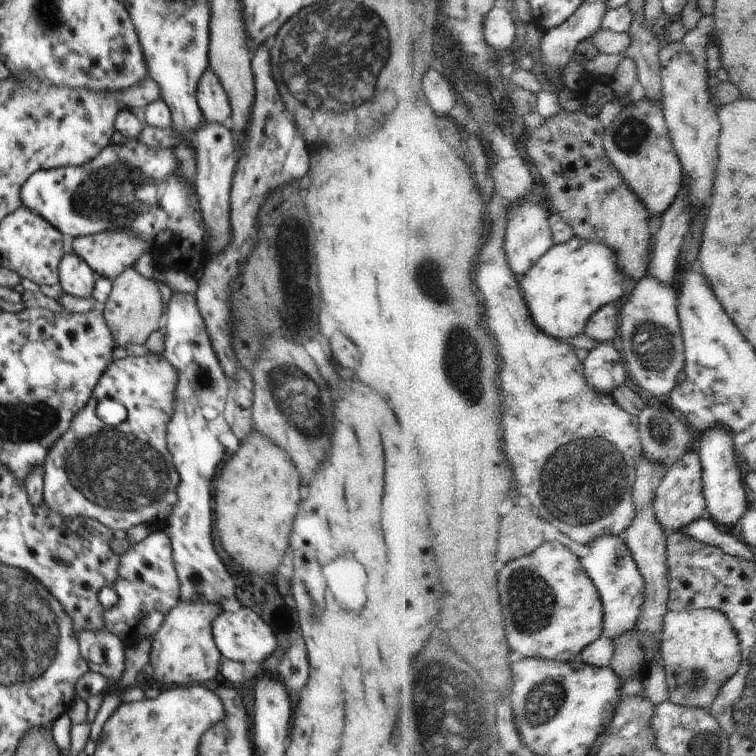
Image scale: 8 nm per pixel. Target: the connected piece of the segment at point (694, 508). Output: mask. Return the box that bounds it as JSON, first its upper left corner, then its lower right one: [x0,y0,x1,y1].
[655,451,708,532]

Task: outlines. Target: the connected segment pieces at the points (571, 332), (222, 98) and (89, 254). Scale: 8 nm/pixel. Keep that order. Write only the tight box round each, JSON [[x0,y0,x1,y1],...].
[[521,236,626,342],[196,69,232,124],[72,225,147,281]]

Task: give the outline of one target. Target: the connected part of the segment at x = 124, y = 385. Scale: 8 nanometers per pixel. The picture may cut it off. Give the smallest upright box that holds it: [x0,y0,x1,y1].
[42,353,180,532]

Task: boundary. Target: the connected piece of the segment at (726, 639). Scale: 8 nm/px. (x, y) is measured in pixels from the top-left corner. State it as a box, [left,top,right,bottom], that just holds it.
[662,610,743,710]

